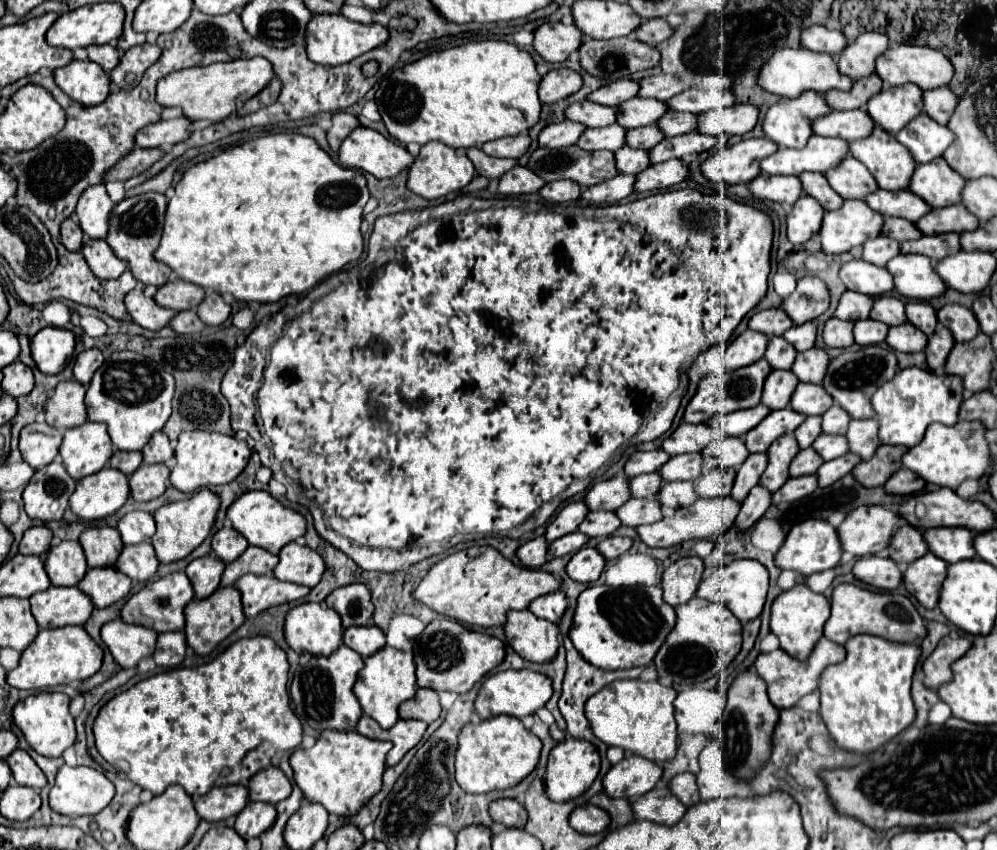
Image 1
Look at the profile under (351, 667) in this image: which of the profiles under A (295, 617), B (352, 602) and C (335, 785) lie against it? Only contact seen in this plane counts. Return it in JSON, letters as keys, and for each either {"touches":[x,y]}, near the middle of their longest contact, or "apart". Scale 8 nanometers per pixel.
{"A":{"touches":[321,655]},"B":"apart","C":{"touches":[337,729]}}

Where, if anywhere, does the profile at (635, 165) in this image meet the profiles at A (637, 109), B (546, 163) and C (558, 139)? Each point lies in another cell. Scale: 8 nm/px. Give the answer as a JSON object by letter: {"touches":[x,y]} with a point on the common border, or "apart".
{"A":"apart","B":{"touches":[614,163]},"C":"apart"}

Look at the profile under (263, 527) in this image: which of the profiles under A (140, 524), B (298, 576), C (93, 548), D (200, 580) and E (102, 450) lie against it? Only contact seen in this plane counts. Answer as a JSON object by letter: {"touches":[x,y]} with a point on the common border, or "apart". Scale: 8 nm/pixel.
{"A":"apart","B":{"touches":[285,545]},"C":"apart","D":"apart","E":"apart"}

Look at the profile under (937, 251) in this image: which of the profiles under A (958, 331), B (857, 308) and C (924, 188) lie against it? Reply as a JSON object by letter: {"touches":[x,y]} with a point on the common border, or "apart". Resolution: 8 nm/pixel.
{"A":"apart","B":"apart","C":"apart"}

